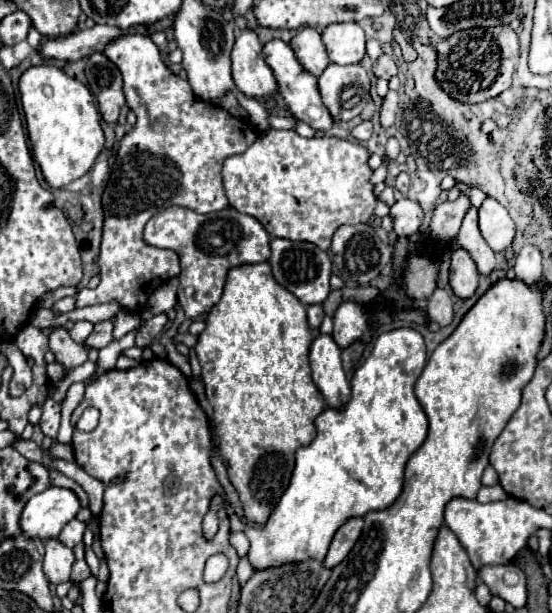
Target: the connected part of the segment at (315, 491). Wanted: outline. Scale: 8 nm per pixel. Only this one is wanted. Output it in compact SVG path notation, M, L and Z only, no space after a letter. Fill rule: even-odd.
M399 327L389 333L381 333L371 349L371 355L351 379L349 403L341 409L325 409L317 415L317 437L309 447L297 449L297 469L293 471L291 483L279 499L279 505L275 507L275 513L271 513L267 525L252 528L240 523L242 520L237 515L229 516L231 531L245 531L251 541L249 561L255 569L265 569L267 565L283 565L283 561L305 561L307 557L323 561L333 533L345 523L345 519L363 517L369 511L385 509L395 501L395 497L399 497L403 489L405 465L427 437L427 415L423 413L423 407L419 405L413 391L425 361L427 351L419 331Z

